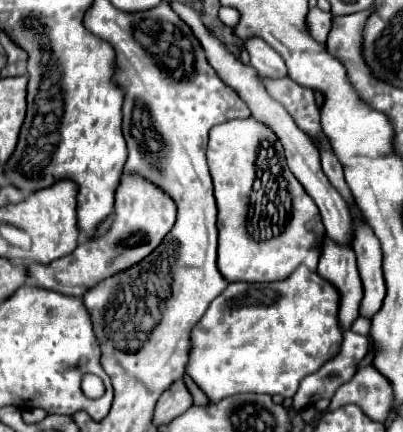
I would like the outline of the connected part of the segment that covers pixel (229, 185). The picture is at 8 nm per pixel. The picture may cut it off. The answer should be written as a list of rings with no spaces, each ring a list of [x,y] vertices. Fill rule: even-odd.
[[[255,117],[215,125],[209,133],[207,165],[219,211],[217,267],[227,281],[283,281],[299,265],[316,271],[323,249],[321,215],[289,171],[285,149],[271,127]]]

